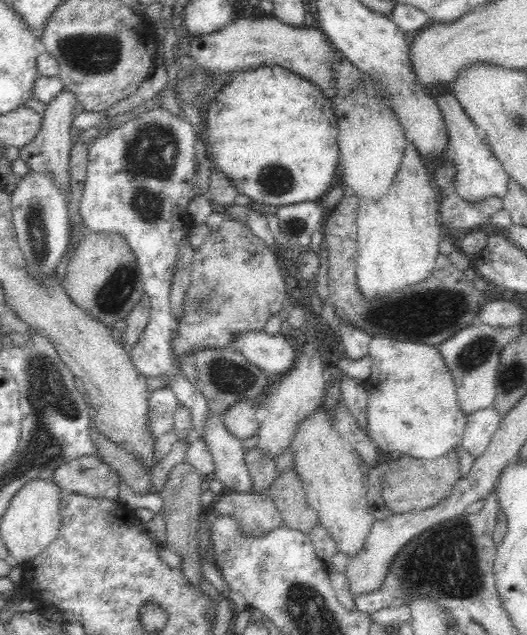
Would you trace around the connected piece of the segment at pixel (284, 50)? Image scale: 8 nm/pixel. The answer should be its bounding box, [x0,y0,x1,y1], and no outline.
[186,17,343,103]

